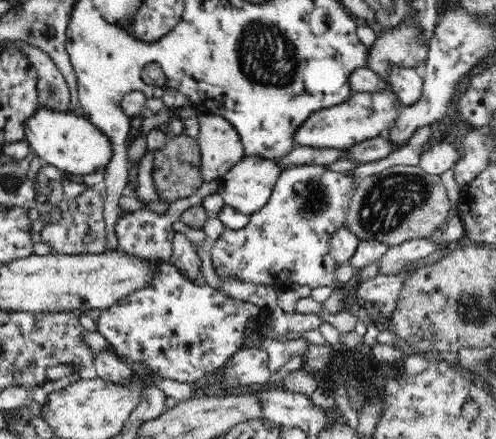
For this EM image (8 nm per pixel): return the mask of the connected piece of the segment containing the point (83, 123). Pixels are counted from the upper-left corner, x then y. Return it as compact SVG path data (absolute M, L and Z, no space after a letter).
M37 109L25 123L26 142L44 163L51 163L69 175L82 177L104 168L111 162L113 146L109 137L83 115Z

